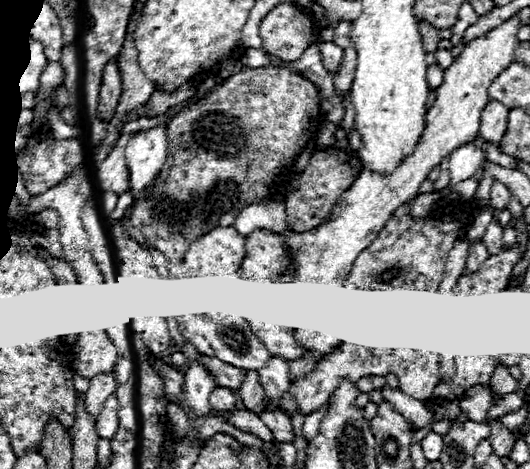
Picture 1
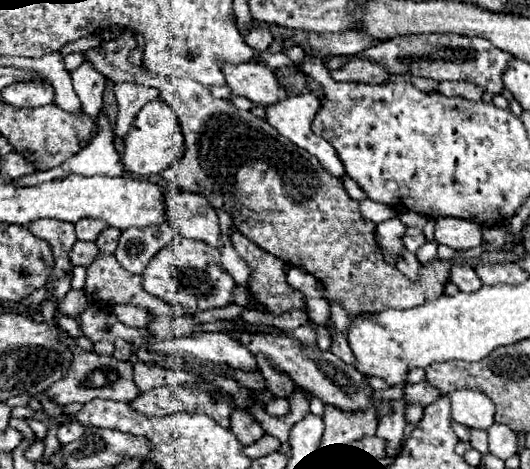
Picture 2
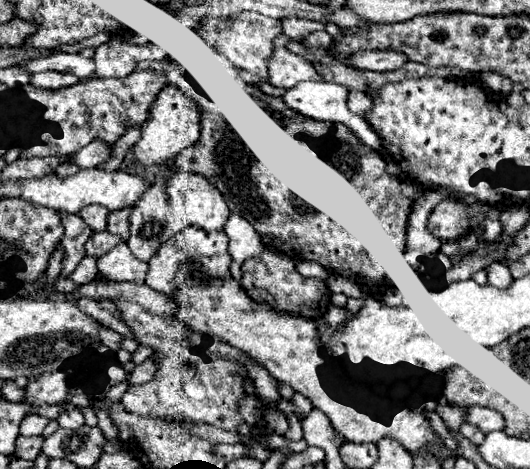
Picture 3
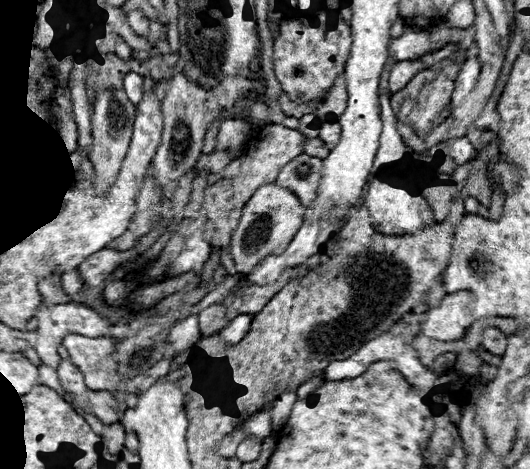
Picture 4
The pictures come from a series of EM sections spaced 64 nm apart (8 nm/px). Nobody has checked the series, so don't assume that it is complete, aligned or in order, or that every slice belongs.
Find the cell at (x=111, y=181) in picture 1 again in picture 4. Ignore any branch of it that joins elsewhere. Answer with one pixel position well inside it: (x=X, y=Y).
(x=445, y=323)

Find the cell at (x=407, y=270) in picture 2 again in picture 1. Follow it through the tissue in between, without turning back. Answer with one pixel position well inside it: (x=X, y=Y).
(x=332, y=54)

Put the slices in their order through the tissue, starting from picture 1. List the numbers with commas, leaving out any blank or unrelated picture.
1, 3, 2, 4

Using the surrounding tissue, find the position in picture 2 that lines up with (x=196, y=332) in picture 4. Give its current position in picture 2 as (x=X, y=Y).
(x=308, y=326)

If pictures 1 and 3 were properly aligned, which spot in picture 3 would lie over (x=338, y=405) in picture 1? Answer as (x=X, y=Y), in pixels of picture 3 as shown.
(x=111, y=327)

